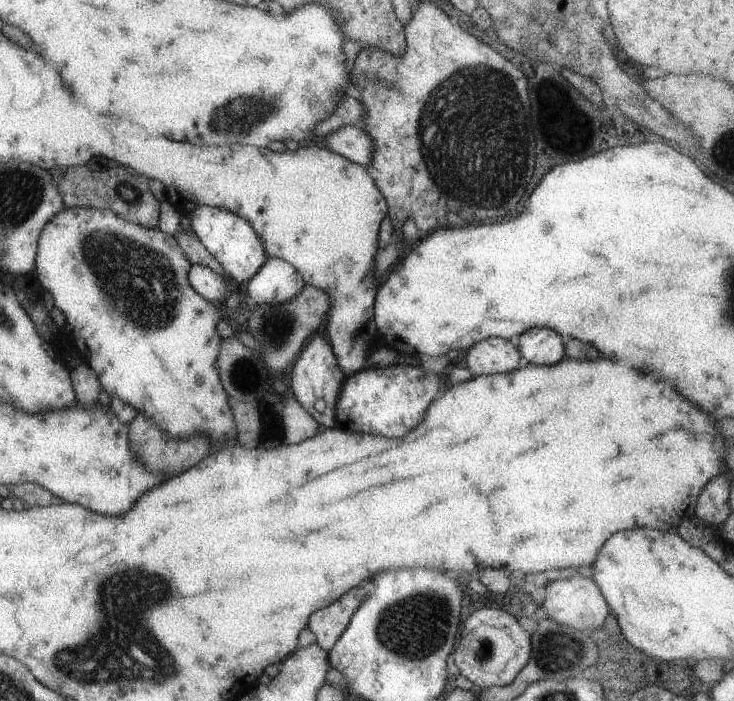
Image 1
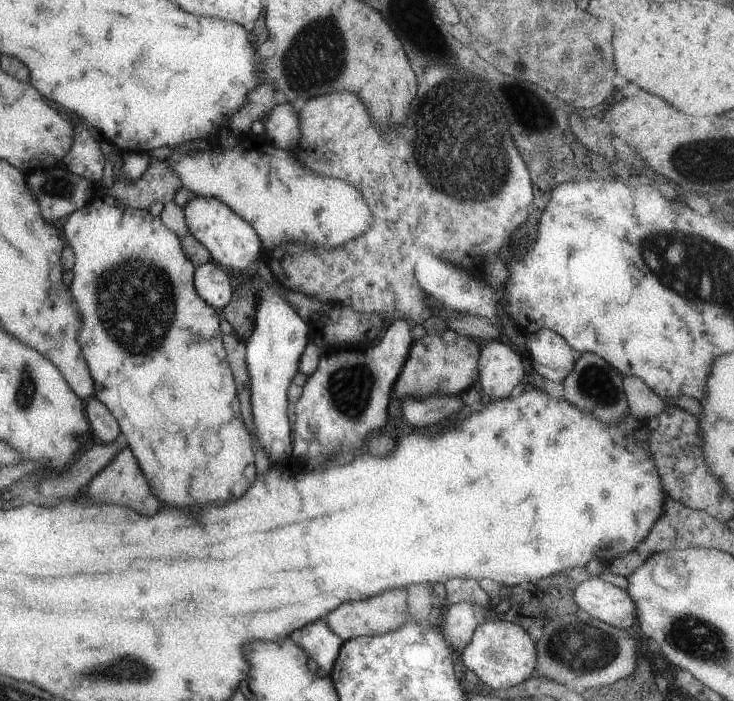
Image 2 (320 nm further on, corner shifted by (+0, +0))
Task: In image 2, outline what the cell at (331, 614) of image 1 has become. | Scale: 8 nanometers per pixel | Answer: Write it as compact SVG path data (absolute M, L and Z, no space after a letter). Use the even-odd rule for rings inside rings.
M405 587L385 589L361 600L342 602L333 610L328 611L324 620L328 629L339 636L342 641L390 633L396 631L407 620L412 619L406 598L407 590Z

